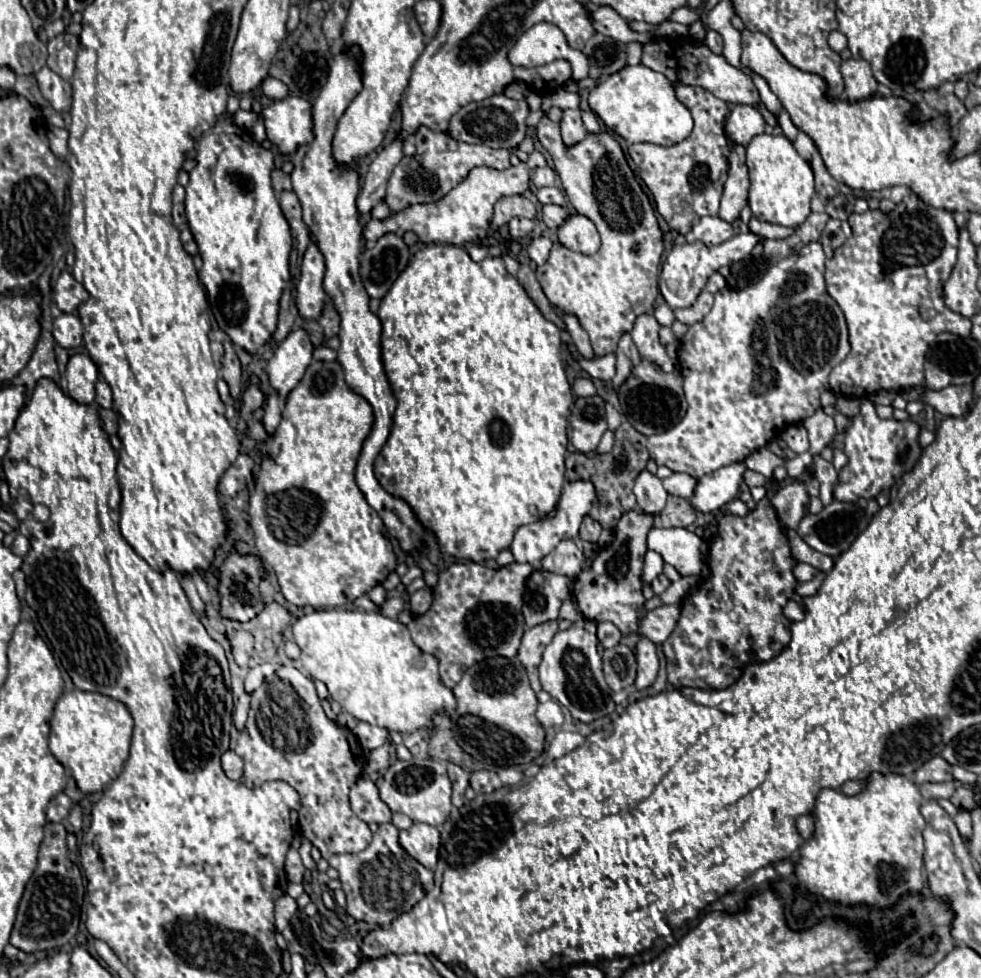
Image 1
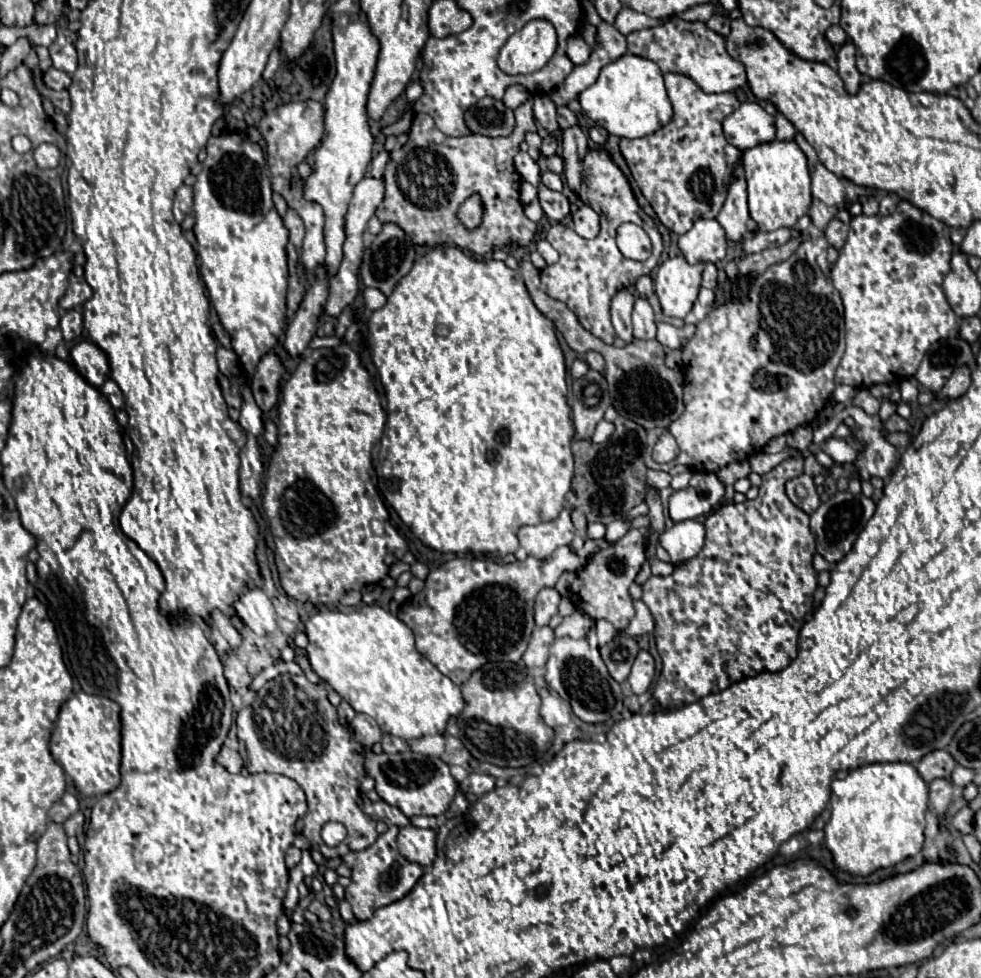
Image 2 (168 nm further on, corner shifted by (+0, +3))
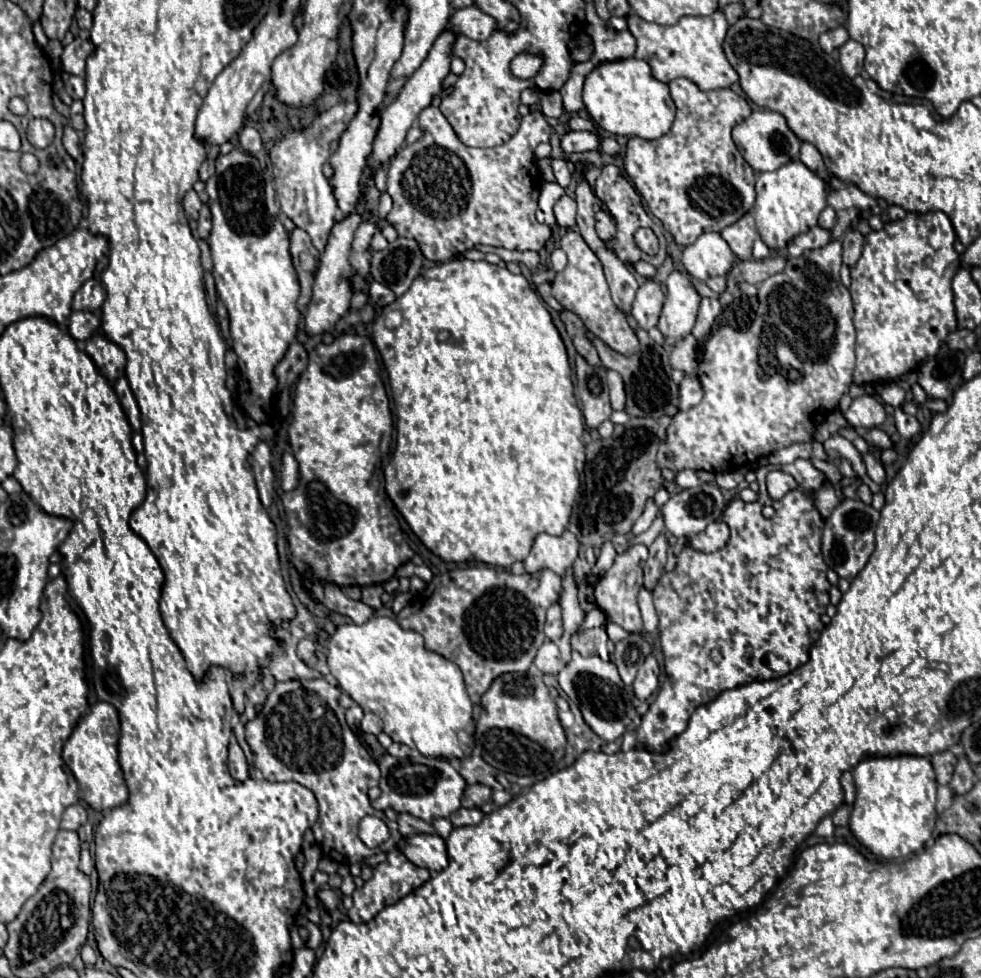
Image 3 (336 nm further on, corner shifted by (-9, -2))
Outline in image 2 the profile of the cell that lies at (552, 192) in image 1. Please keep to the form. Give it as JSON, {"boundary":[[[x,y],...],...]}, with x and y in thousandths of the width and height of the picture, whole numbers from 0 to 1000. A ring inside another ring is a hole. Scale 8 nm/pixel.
{"boundary":[[[555,175],[555,177],[552,177],[552,185],[555,185],[557,191],[561,191],[561,193],[565,193],[565,195],[573,195],[573,191],[575,191],[571,179],[569,179],[569,177],[563,177],[563,175]]]}

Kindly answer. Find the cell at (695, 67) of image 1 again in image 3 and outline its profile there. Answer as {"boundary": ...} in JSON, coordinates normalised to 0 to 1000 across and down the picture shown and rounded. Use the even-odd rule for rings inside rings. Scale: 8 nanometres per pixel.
{"boundary":[[[735,10],[725,16],[698,16],[688,27],[674,27],[666,22],[657,22],[655,18],[643,14],[639,16],[641,33],[649,41],[647,59],[660,61],[666,72],[666,78],[674,84],[684,84],[688,80],[702,80],[715,92],[733,92],[745,90],[753,76],[747,72],[737,53],[737,41],[741,35],[741,20]]]}

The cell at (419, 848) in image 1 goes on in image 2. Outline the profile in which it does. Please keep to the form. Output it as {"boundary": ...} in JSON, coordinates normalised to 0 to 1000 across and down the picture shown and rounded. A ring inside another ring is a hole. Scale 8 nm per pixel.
{"boundary":[[[422,844],[410,846],[406,850],[406,870],[416,880],[438,891],[444,878],[444,852],[440,848],[428,848]]]}

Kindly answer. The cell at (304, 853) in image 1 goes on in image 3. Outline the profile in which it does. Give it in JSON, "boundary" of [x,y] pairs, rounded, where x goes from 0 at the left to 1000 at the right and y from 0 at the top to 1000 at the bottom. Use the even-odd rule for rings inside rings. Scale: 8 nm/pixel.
{"boundary":[[[318,943],[313,945],[312,950],[315,953],[315,960],[311,965],[320,971],[324,970],[329,961],[327,950]]]}

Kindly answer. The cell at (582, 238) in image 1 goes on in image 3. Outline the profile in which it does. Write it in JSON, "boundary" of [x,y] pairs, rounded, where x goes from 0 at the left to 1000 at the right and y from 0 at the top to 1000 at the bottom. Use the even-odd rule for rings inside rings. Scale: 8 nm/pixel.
{"boundary":[[[611,215],[611,217],[607,219],[607,225],[609,225],[609,229],[607,229],[609,241],[611,241],[615,247],[623,245],[623,243],[627,241],[627,227],[625,227],[625,223],[623,223],[619,217]]]}

